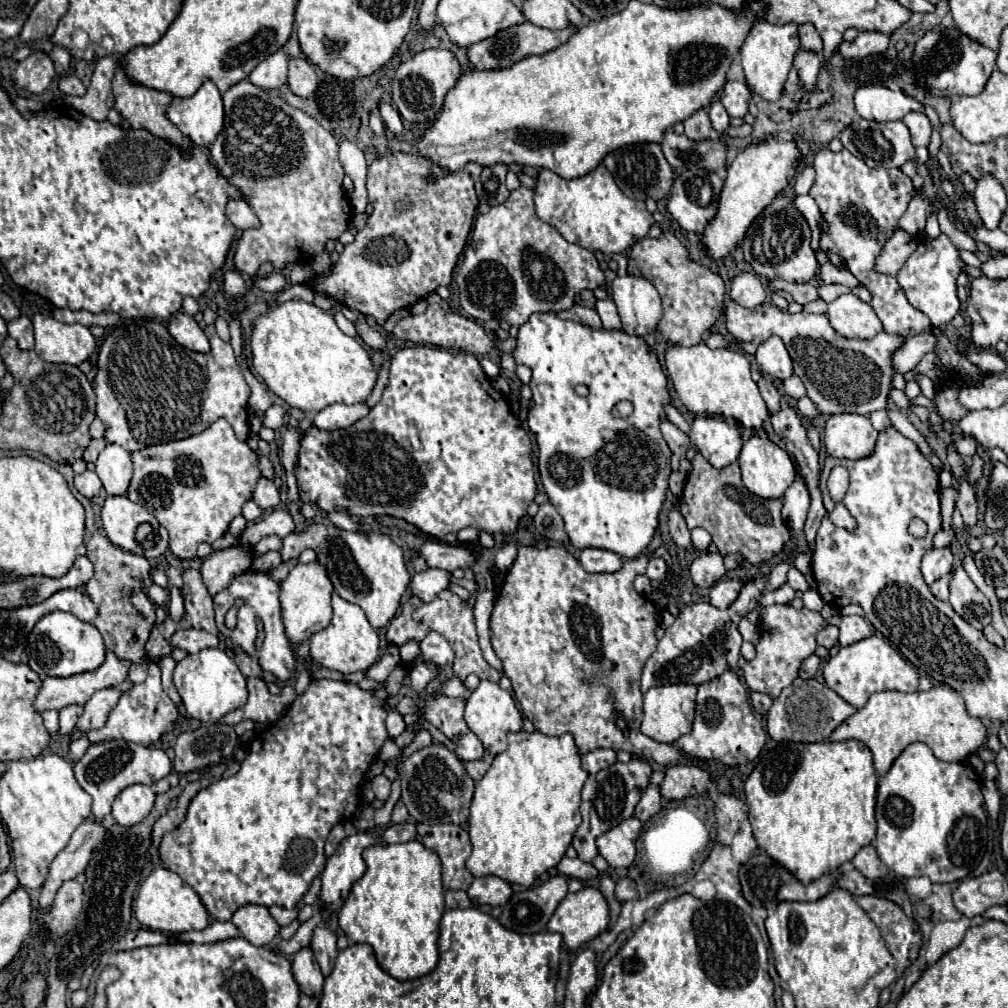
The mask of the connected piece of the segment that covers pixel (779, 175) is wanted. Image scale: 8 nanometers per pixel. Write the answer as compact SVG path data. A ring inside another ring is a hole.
M771 136L739 150L737 158L727 168L727 178L719 200L719 212L701 234L711 258L723 258L735 250L739 240L743 240L749 224L773 202L777 194L781 194L789 186L789 180L797 172L799 160L801 148L797 140L775 140Z

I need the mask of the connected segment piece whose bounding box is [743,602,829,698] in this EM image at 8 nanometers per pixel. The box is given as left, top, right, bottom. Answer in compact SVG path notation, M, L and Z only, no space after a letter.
M757 602L757 610L761 614L759 620L759 644L757 644L757 656L745 664L743 674L747 680L747 686L753 692L763 692L769 694L771 698L777 698L779 692L789 686L803 664L805 658L809 658L815 648L817 648L817 634L829 626L829 622L819 614L809 608L795 610L791 604L771 604L771 606L761 606Z

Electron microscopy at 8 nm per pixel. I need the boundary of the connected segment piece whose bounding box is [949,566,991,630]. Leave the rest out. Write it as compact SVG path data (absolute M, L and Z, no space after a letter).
M957 566L955 576L951 580L951 596L949 602L953 610L967 620L973 628L983 630L987 624L991 624L991 606L985 594L971 582L967 572Z

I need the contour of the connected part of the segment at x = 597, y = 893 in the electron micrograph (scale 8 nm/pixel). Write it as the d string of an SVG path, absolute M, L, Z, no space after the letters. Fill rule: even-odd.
M585 886L575 894L567 894L549 922L549 930L559 932L563 936L565 948L569 948L569 950L571 948L577 950L583 944L587 944L589 940L597 938L601 932L607 930L607 926L609 926L609 904L607 904L605 896L601 894L601 890L593 888L593 886Z

